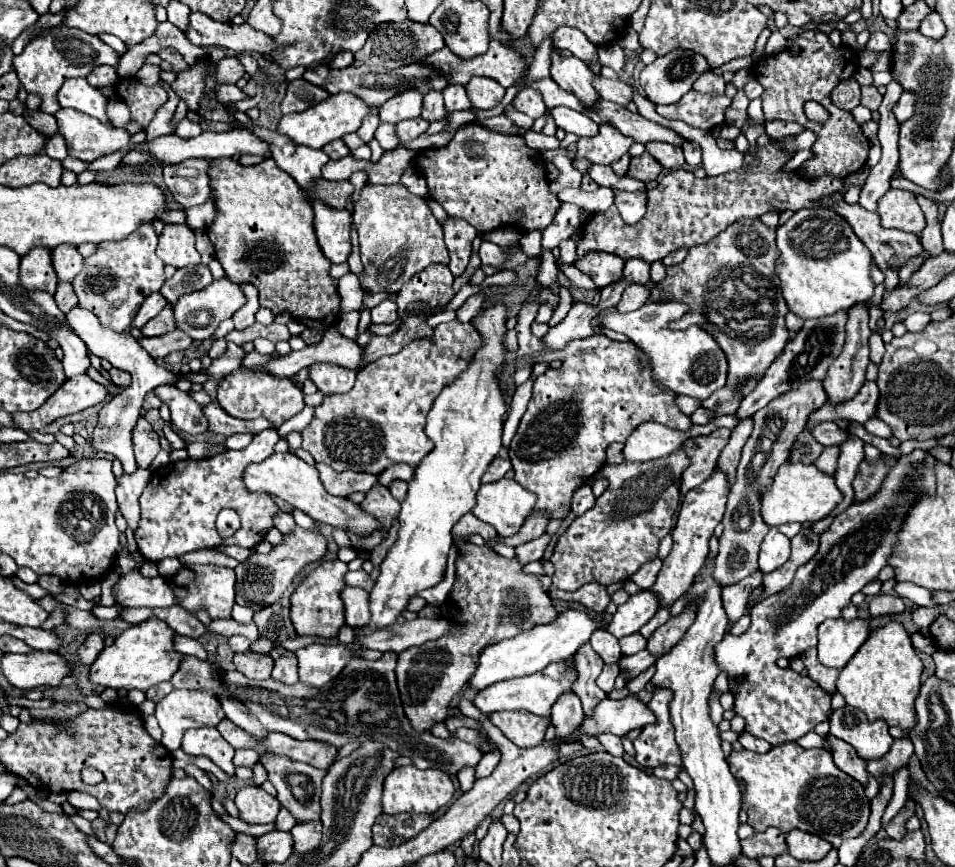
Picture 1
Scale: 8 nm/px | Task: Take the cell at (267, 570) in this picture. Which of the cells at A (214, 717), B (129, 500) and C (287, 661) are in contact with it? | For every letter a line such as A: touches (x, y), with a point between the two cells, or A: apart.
A: apart
B: apart
C: apart

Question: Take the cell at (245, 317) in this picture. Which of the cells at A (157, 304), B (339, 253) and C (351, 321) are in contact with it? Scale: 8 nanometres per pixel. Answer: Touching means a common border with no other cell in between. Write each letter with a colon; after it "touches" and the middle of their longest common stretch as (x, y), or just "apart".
A: apart
B: apart
C: apart

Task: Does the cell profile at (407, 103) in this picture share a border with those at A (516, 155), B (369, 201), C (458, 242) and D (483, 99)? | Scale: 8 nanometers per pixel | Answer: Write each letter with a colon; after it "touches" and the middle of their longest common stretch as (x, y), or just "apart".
A: apart
B: apart
C: apart
D: apart

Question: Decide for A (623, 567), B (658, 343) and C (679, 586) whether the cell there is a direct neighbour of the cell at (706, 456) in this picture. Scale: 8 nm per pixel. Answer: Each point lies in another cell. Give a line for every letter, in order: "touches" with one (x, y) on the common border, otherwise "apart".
A: touches (684, 469)
B: apart
C: touches (701, 482)

